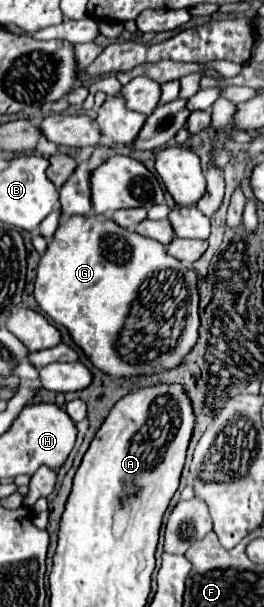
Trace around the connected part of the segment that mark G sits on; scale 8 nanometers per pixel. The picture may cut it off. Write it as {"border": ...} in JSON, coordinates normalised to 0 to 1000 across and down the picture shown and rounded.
{"border":[[[273,354],[242,364],[227,364],[197,397],[182,400],[152,433],[144,433],[144,456],[129,466],[129,489],[144,506],[197,522],[205,529],[220,529],[227,535],[242,535],[265,549],[265,555],[280,558],[280,565],[295,572],[311,572],[311,578],[326,582],[326,588],[394,614],[424,618],[424,621],[477,621],[477,618],[561,618],[561,614],[591,614],[591,611],[621,611],[644,605],[667,605],[689,598],[689,591],[712,585],[720,572],[735,572],[742,558],[750,558],[750,476],[742,476],[742,463],[750,453],[735,443],[697,440],[689,433],[674,433],[674,427],[644,423],[629,417],[629,407],[583,394],[538,390],[508,381],[485,381],[455,371],[439,371],[409,354]]]}

